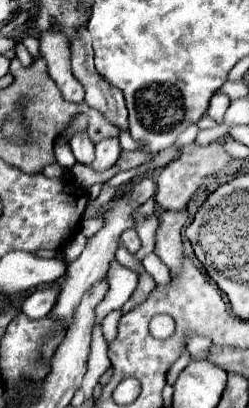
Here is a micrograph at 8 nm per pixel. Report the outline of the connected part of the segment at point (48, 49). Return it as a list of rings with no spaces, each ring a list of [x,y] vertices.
[[[46,31],[46,35],[40,37],[40,51],[48,61],[50,77],[54,79],[67,101],[80,103],[84,99],[84,87],[70,71],[70,53],[66,45],[66,39],[58,31]]]

